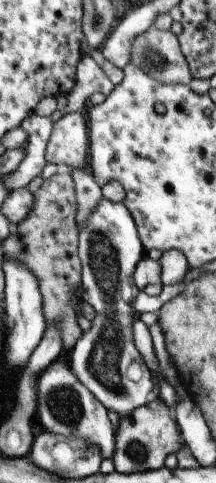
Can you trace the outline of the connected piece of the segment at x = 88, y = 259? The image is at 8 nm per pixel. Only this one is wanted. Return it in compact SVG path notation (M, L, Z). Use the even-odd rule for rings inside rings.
M101 199L96 209L87 218L86 224L78 232L78 259L80 260L81 300L89 303L94 315L90 327L83 331L70 350L69 364L74 375L87 387L87 390L108 410L115 411L119 418L127 416L134 408L143 406L152 396L151 375L139 351L133 344L132 324L137 313L131 302L137 296L138 288L133 282L135 265L146 256L139 242L136 226L129 211L121 203Z

